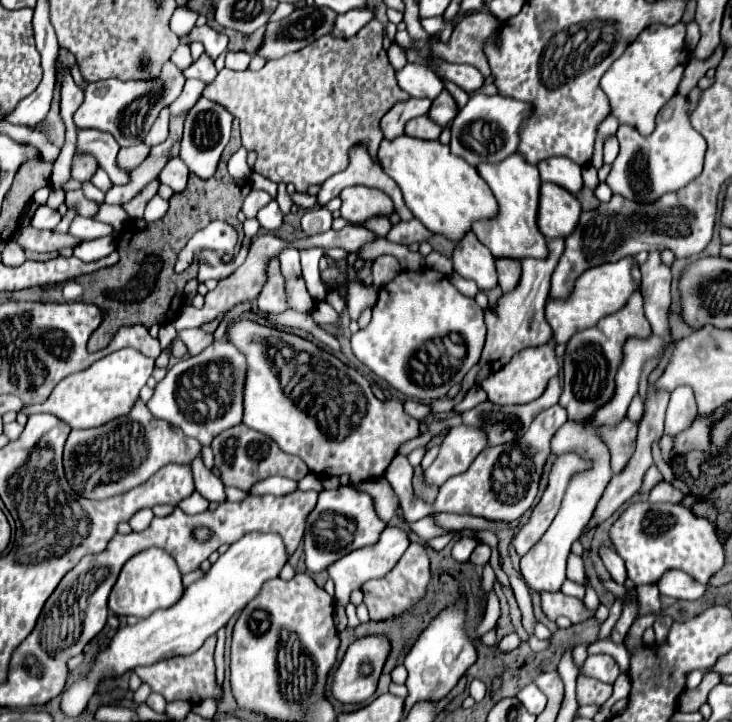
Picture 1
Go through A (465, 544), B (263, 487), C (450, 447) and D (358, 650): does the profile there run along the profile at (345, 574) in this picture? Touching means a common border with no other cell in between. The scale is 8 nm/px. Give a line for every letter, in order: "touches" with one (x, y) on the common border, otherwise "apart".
A: apart
B: apart
C: apart
D: apart

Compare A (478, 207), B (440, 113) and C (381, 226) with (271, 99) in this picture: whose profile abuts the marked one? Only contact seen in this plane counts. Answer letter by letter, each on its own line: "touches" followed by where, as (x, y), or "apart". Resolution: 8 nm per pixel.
A: touches (378, 147)
B: apart
C: apart

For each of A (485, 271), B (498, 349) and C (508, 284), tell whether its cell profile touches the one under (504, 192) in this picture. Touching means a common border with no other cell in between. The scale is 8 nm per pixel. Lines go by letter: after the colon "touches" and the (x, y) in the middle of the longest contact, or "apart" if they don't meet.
A: touches (483, 244)
B: touches (541, 257)
C: touches (507, 257)

